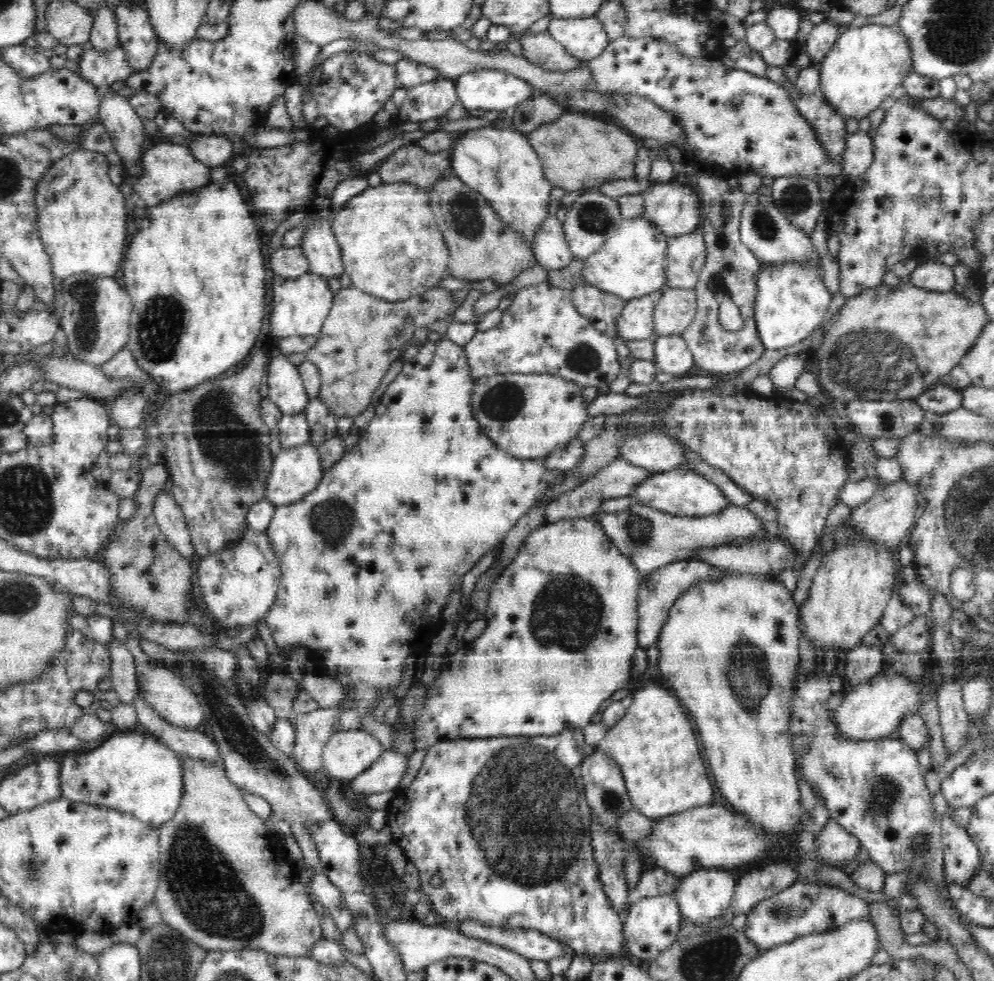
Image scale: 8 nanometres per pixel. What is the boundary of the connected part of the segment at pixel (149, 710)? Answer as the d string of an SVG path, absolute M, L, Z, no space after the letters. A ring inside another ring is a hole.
M141 694L133 702L139 723L151 732L152 737L166 743L168 749L187 758L197 758L204 762L220 762L221 754L216 741L196 729L184 729L166 722L151 706L146 704Z

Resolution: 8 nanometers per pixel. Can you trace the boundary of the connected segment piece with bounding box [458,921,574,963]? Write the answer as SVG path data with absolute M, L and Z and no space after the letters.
M477 921L460 922L459 932L467 938L478 938L512 950L528 960L548 962L558 956L574 956L568 945L532 929L502 929L490 927Z

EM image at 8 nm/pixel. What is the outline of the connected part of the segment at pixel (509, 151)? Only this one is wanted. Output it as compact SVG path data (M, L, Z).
M481 127L456 136L450 173L480 193L494 212L526 242L532 244L542 222L548 218L553 186L544 177L542 161L527 135L514 128Z

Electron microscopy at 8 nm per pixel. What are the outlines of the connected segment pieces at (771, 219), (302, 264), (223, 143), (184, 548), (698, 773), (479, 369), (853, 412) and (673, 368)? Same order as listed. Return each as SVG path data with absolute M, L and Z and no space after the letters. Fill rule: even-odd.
M750 193L744 202L739 228L740 238L748 249L762 263L776 264L794 260L819 265L820 254L812 245L812 240L798 225L792 225L788 217L768 197L760 193Z
M281 247L270 256L270 266L275 276L295 279L310 271L308 258L301 247Z
M200 135L192 138L192 142L186 145L192 151L196 159L208 165L229 167L234 156L234 142L218 135Z
M160 491L154 498L153 513L156 524L167 541L183 557L190 560L195 555L190 529L186 525L183 512L170 492Z
M646 684L640 690L632 688L631 695L632 704L628 712L608 729L599 746L620 767L632 805L651 820L662 820L700 806L712 805L714 788L710 784L704 760L700 756L698 738L692 730L692 724L684 712L680 699L670 690L660 688L656 684Z
M548 280L520 289L518 298L503 312L501 324L485 332L476 332L463 348L474 380L498 374L552 374L582 388L596 386L600 393L606 393L609 390L608 385L618 378L621 369L615 340L600 333L600 330L594 328L592 322L577 310L572 303L572 289L556 287L548 283Z
M854 399L845 404L850 428L868 438L905 437L927 415L916 400L863 401Z
M670 334L655 341L654 364L658 372L683 378L694 365L693 354L688 350L683 336Z

